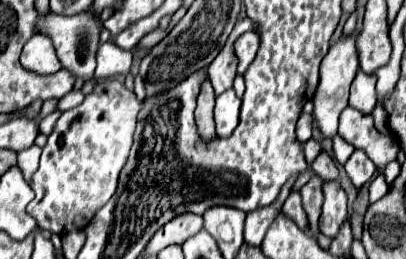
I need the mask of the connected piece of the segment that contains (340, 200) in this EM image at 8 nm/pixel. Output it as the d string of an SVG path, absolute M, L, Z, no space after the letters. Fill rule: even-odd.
M324 181L322 193L324 205L318 225L326 237L334 237L338 233L338 227L346 219L346 191L340 187L338 181Z

